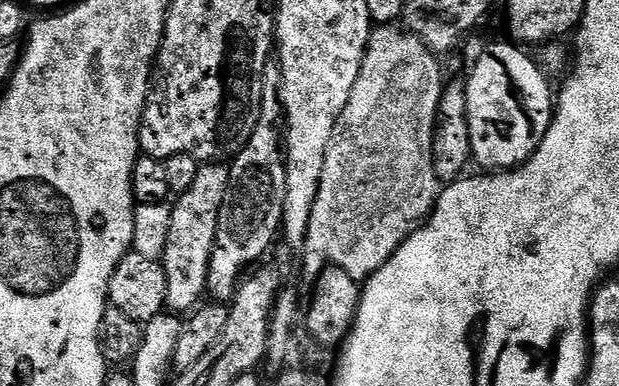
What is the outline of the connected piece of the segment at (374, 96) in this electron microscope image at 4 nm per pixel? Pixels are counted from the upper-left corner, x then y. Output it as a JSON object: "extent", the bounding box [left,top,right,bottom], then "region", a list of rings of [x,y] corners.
{"extent":[303,26,445,282],"region":[[[379,26],[372,31],[367,43],[367,53],[363,56],[363,65],[357,74],[357,82],[353,82],[353,90],[349,94],[349,102],[345,102],[345,110],[341,110],[341,118],[337,118],[337,126],[331,135],[331,141],[325,154],[325,170],[321,174],[319,193],[313,202],[313,214],[309,218],[307,227],[307,242],[303,256],[303,272],[308,278],[314,278],[330,266],[345,270],[353,279],[366,282],[371,279],[372,274],[381,270],[385,262],[402,244],[411,237],[412,232],[426,221],[427,217],[435,208],[441,191],[440,181],[435,175],[435,163],[431,154],[431,144],[435,140],[435,126],[439,113],[439,99],[445,87],[443,72],[439,69],[440,57],[431,49],[423,45],[423,41],[413,32],[404,30],[399,26]]]}

